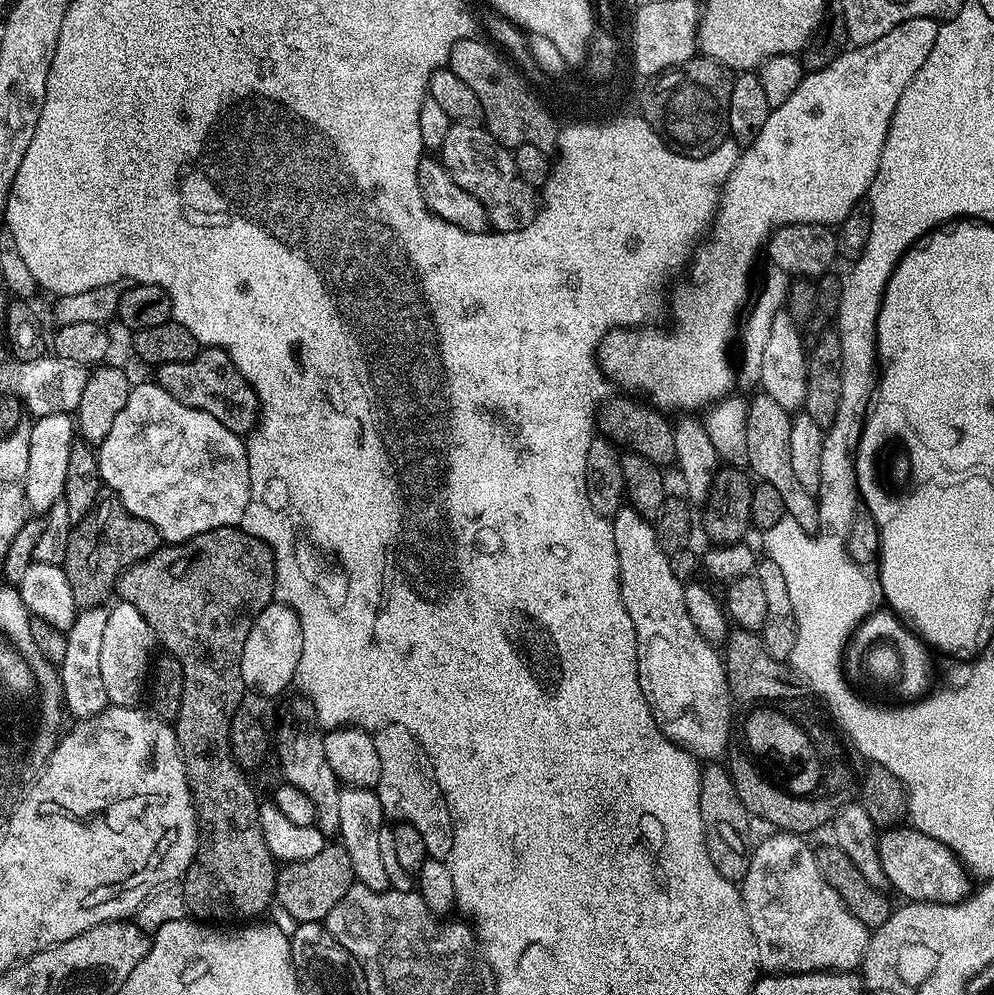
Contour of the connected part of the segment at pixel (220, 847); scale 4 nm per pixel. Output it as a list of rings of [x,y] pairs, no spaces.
[[[239,526],[230,528],[215,528],[209,532],[198,534],[189,540],[183,540],[181,544],[169,544],[161,546],[157,552],[150,554],[145,560],[139,560],[137,564],[132,564],[129,568],[125,568],[120,573],[115,585],[114,592],[123,603],[134,606],[134,610],[138,610],[138,614],[142,614],[142,618],[146,618],[146,622],[150,626],[150,630],[154,630],[157,641],[164,644],[163,651],[169,656],[176,657],[182,666],[182,678],[184,679],[184,689],[182,690],[182,706],[178,710],[174,721],[176,729],[176,741],[180,747],[180,757],[184,763],[184,773],[186,774],[186,782],[188,789],[192,795],[192,805],[196,808],[196,830],[198,839],[196,842],[196,853],[190,862],[190,866],[184,872],[182,877],[184,907],[195,919],[201,922],[248,922],[253,918],[260,916],[269,911],[270,905],[273,903],[276,895],[276,873],[278,871],[277,861],[272,859],[270,850],[266,846],[266,838],[262,838],[262,826],[258,822],[258,810],[261,801],[256,800],[256,792],[248,785],[245,771],[236,763],[232,757],[232,743],[230,742],[230,726],[236,712],[241,711],[242,704],[240,699],[246,696],[244,679],[242,678],[242,650],[246,646],[246,638],[250,634],[250,626],[254,626],[254,622],[258,618],[258,614],[262,614],[262,610],[266,610],[266,606],[273,603],[274,589],[276,587],[276,559],[272,553],[272,547],[266,542],[262,542],[258,538],[254,538],[252,532],[245,532]]]

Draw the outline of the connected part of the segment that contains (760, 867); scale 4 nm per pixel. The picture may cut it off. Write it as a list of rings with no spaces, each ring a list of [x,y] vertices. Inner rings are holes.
[[[772,834],[751,849],[742,895],[750,930],[754,930],[760,967],[768,974],[852,972],[863,965],[870,929],[850,914],[834,886],[822,878],[813,845],[804,840],[807,839],[796,834]]]

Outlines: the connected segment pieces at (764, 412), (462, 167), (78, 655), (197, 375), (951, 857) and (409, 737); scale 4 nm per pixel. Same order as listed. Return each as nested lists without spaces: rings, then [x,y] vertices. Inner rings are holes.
[[[757,394],[751,397],[746,418],[746,464],[753,473],[757,472],[759,479],[770,483],[779,491],[785,503],[787,519],[791,523],[802,526],[802,530],[809,534],[820,531],[820,506],[817,497],[802,487],[794,475],[794,469],[790,462],[790,430],[793,417],[774,398]]]
[[[452,122],[438,156],[450,178],[454,178],[454,182],[458,182],[466,194],[478,198],[488,215],[489,225],[495,231],[520,232],[530,226],[538,211],[537,193],[518,174],[515,155],[499,144],[487,128],[479,123]]]
[[[81,608],[74,618],[74,626],[67,632],[66,659],[58,665],[60,688],[64,692],[64,707],[73,717],[83,718],[109,707],[106,689],[102,686],[100,655],[106,627],[108,608]]]
[[[201,347],[199,354],[190,358],[190,362],[161,364],[155,372],[155,383],[159,384],[162,390],[166,390],[170,398],[178,398],[182,406],[210,413],[214,418],[218,418],[218,422],[222,422],[222,426],[237,434],[251,433],[256,427],[260,415],[258,398],[224,349]]]
[[[911,826],[887,829],[879,837],[878,843],[882,870],[886,870],[888,883],[904,895],[905,901],[926,904],[958,904],[968,899],[970,895],[969,869],[947,845],[922,834]]]
[[[385,724],[376,728],[372,741],[374,742],[374,750],[378,750],[378,762],[382,762],[382,774],[374,791],[380,800],[385,817],[392,822],[414,826],[414,830],[418,830],[418,834],[422,834],[422,838],[426,842],[429,857],[434,860],[447,861],[452,849],[452,815],[448,809],[446,798],[436,781],[428,753],[420,745],[416,735],[400,724]]]

